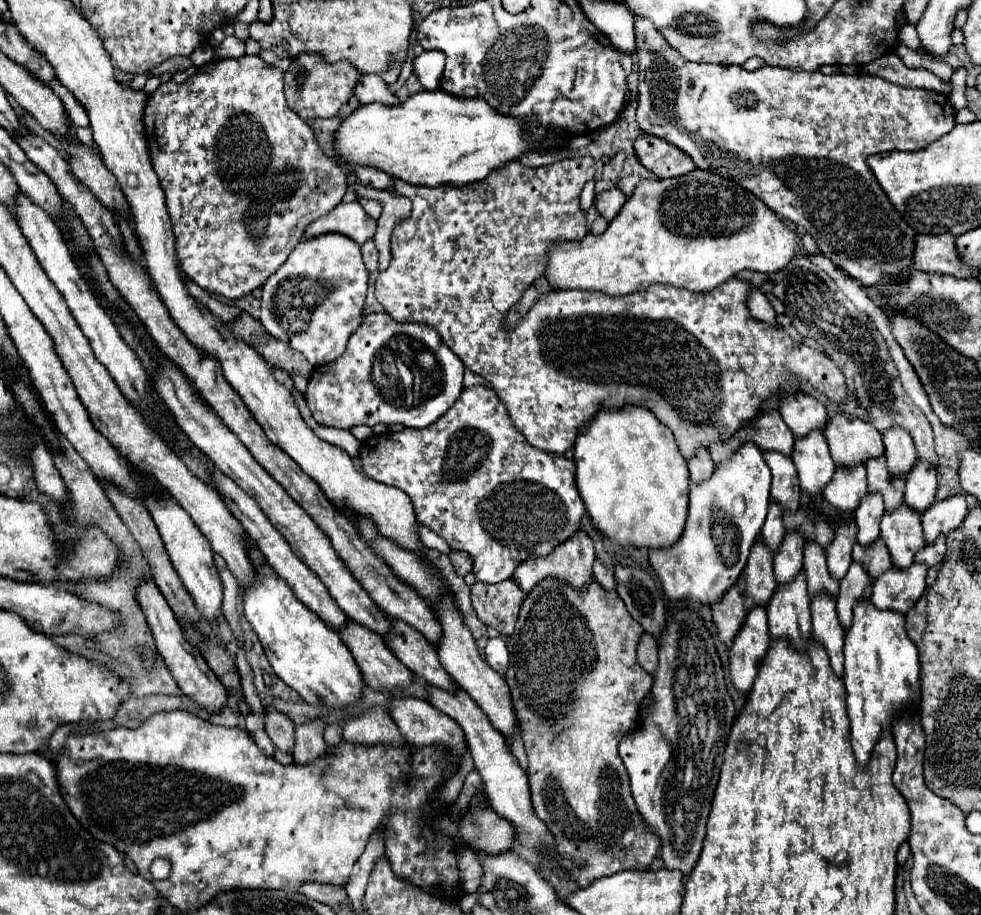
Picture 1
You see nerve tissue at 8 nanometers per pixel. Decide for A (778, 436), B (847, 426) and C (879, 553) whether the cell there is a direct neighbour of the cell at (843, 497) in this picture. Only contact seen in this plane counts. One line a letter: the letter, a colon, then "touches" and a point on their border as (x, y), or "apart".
A: apart
B: touches (850, 465)
C: apart

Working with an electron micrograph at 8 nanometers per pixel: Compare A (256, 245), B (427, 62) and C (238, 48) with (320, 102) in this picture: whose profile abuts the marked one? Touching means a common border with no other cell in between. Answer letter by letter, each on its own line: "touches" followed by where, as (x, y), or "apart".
A: touches (288, 103)
B: apart
C: apart

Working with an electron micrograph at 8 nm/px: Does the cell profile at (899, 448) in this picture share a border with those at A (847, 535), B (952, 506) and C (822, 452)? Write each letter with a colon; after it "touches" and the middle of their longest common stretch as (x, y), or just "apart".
A: apart
B: apart
C: apart

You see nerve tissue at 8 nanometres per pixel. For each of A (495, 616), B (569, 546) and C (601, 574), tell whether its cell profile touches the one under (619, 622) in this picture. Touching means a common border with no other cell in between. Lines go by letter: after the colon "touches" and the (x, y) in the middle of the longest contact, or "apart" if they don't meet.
A: touches (517, 616)
B: touches (561, 579)
C: touches (603, 587)

